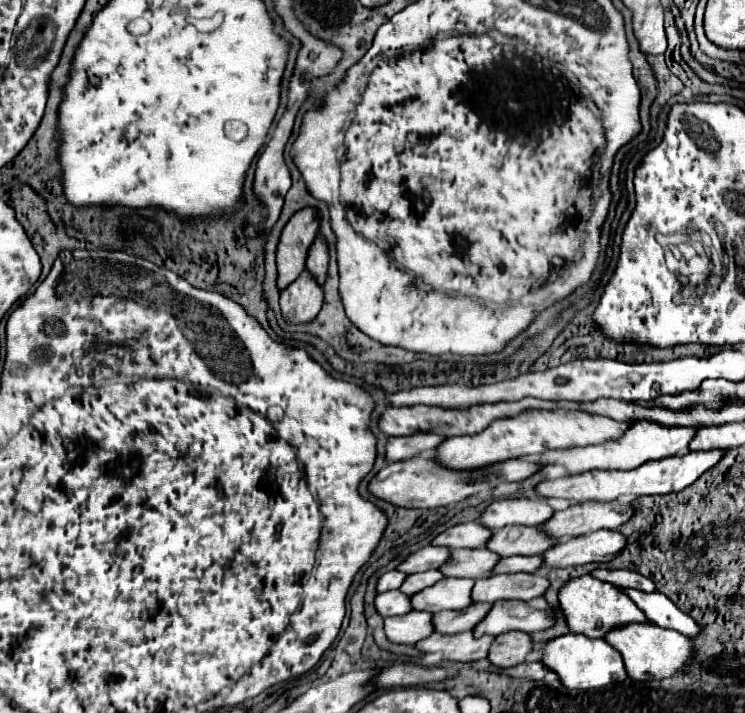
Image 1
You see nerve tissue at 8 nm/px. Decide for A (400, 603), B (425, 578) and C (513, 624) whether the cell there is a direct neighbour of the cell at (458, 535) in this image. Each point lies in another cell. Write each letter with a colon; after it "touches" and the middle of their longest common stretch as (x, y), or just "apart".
A: apart
B: apart
C: apart

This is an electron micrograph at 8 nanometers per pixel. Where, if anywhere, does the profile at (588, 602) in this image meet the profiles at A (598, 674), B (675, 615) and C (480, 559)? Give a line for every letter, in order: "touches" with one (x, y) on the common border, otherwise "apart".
A: touches (586, 635)
B: touches (633, 603)
C: apart

